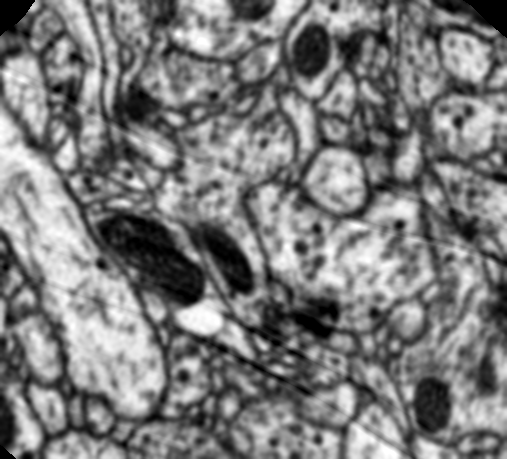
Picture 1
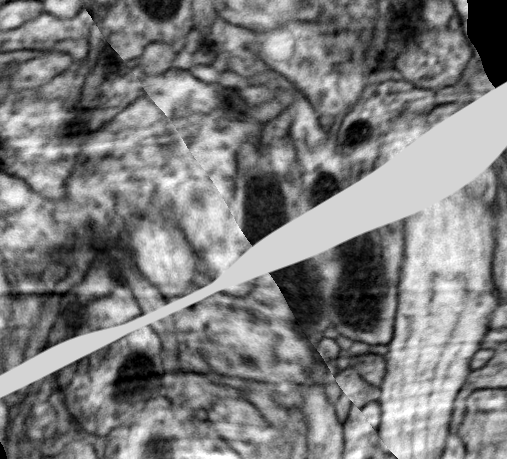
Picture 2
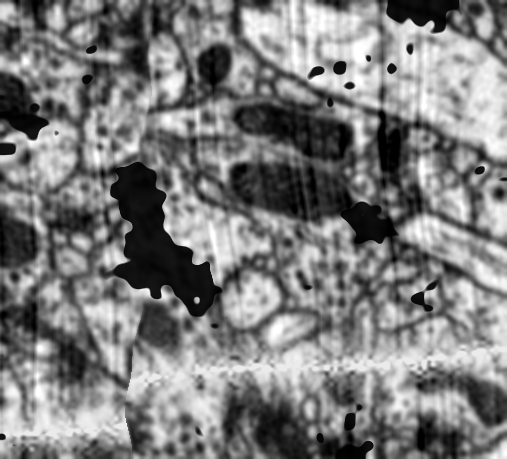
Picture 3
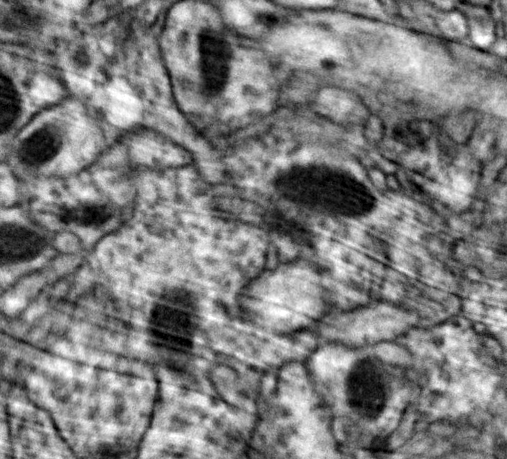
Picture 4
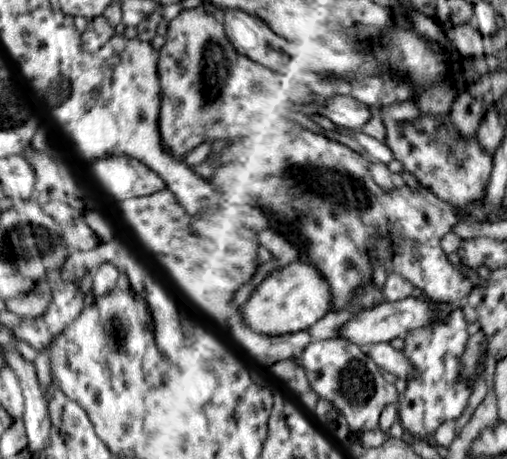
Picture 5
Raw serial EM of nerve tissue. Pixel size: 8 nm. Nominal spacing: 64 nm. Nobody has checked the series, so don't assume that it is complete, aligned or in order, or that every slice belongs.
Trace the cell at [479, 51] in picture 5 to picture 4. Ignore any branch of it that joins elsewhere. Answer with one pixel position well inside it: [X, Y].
[502, 55]

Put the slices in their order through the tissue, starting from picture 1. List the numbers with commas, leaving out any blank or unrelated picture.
1, 2, 3, 4, 5

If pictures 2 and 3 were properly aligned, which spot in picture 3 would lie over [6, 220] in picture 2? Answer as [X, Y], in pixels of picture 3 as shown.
[190, 435]

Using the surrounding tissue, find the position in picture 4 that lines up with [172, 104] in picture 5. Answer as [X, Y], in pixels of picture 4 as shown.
[181, 84]

